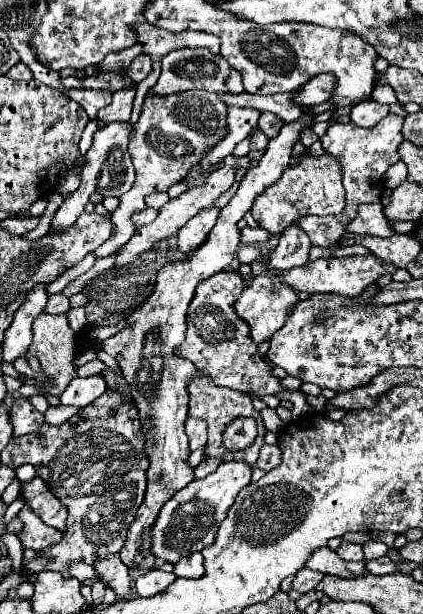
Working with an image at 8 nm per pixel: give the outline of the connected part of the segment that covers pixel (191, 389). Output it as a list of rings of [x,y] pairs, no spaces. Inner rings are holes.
[[[199,376],[193,378],[187,386],[187,394],[189,394],[189,416],[195,418],[203,418],[209,424],[209,440],[207,440],[207,450],[205,456],[219,456],[223,460],[245,460],[251,462],[251,466],[255,466],[259,448],[263,446],[263,436],[265,436],[265,428],[261,424],[261,416],[259,412],[253,408],[253,400],[243,394],[243,392],[235,392],[235,390],[227,390],[227,388],[217,388],[213,386],[213,382],[209,380],[209,376]],[[235,418],[253,418],[257,422],[257,440],[247,448],[247,450],[239,450],[239,452],[229,452],[223,444],[223,432],[225,428],[235,420]]]

